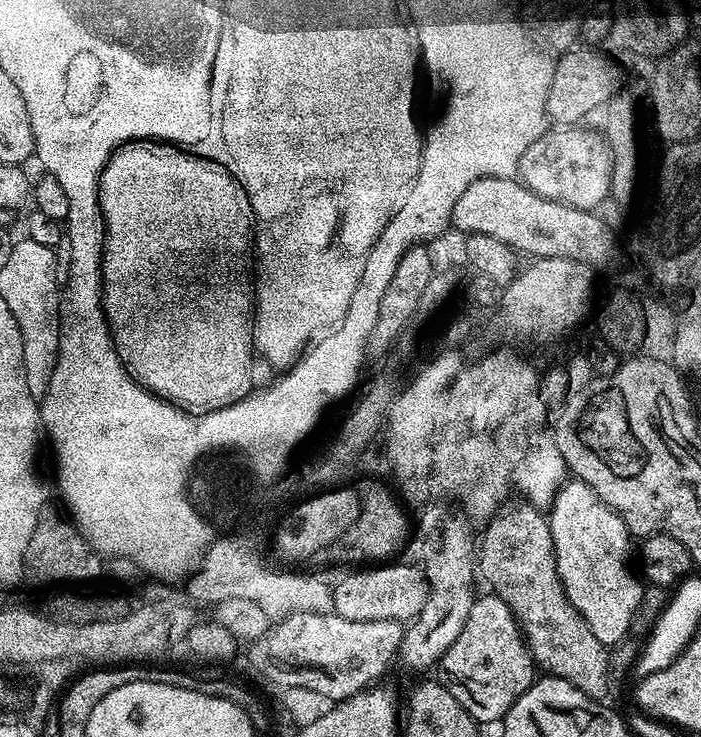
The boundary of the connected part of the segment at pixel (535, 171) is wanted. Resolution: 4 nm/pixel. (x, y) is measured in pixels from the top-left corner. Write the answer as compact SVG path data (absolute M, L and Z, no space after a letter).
M556 126L543 132L534 142L530 142L526 154L516 167L516 176L521 184L543 200L562 202L574 208L599 209L599 204L609 199L612 191L612 149L603 136L588 126Z

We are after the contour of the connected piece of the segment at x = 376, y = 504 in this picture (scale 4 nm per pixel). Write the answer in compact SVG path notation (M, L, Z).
M364 480L360 485L355 485L354 491L360 500L358 518L354 526L342 534L342 538L327 548L326 556L336 564L352 564L348 566L372 566L377 562L391 561L395 557L392 555L410 540L410 524L408 528L408 516L403 506L380 480Z

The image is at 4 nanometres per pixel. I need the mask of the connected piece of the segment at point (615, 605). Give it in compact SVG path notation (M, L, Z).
M569 479L556 495L550 505L550 523L552 525L552 537L554 538L554 550L556 551L556 565L558 574L562 578L562 586L566 598L586 618L586 626L594 630L594 638L606 646L613 646L632 628L632 619L644 600L644 588L641 577L632 569L634 564L634 537L624 525L624 519L618 515L590 486L586 486L580 480Z

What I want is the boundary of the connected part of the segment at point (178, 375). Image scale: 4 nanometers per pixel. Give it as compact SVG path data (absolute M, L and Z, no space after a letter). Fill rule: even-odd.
M132 140L123 145L119 155L107 157L104 169L98 173L96 193L100 199L100 212L104 215L104 257L100 267L100 287L104 316L108 320L108 329L112 335L112 347L124 363L124 369L152 395L197 413L222 410L234 402L244 400L254 388L254 293L249 288L232 288L232 276L236 276L236 270L242 266L242 260L248 252L248 220L252 220L252 216L248 216L248 200L244 200L244 192L240 192L240 188L236 188L236 184L232 184L232 180L224 176L224 168L200 168L200 160L192 160L192 156L139 155L146 150L149 150L148 142Z

